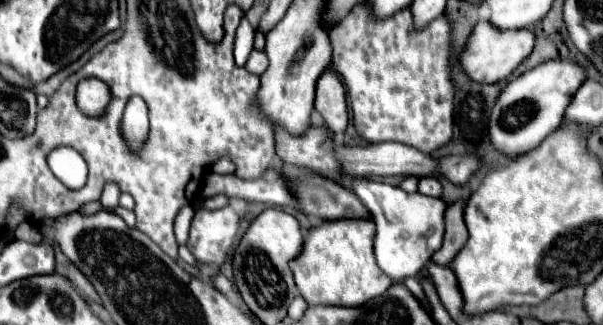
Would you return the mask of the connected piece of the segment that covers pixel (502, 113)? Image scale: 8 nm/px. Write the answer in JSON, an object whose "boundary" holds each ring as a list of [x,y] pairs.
{"boundary":[[[562,59],[540,63],[510,81],[510,85],[506,85],[500,93],[490,117],[490,137],[494,147],[506,155],[522,155],[536,149],[560,127],[562,113],[566,113],[566,105],[570,105],[582,81],[586,81],[586,69],[574,61]]]}

